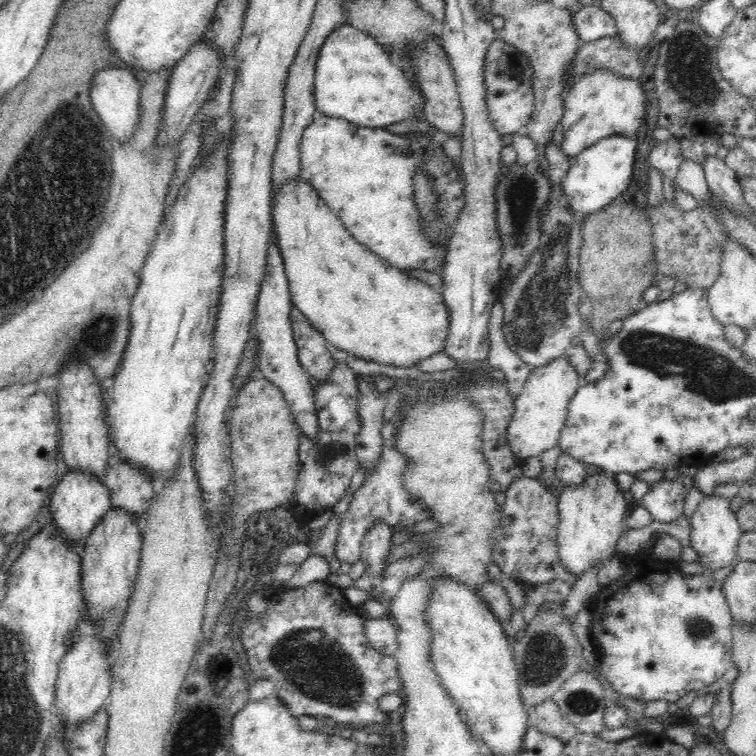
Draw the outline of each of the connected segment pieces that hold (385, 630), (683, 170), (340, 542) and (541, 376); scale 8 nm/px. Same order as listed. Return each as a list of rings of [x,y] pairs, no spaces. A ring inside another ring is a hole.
[[[364,617],[364,635],[372,649],[390,656],[396,652],[396,624],[388,617]]]
[[[682,159],[678,166],[675,182],[684,192],[691,194],[700,206],[704,207],[705,201],[711,196],[708,183],[704,178],[704,169],[695,160]]]
[[[387,442],[378,464],[365,478],[364,483],[354,493],[348,510],[343,514],[339,527],[335,547],[333,550],[336,561],[342,564],[343,568],[349,567],[353,562],[361,558],[361,542],[364,532],[379,520],[390,526],[406,526],[428,518],[426,509],[420,501],[413,501],[410,493],[404,489],[403,475],[406,472],[406,459],[402,453],[394,449],[394,445]]]
[[[566,357],[553,360],[550,364],[536,367],[526,379],[522,392],[514,398],[514,412],[506,424],[506,443],[518,461],[526,462],[528,458],[538,457],[542,452],[558,445],[560,431],[564,428],[568,416],[568,403],[581,384],[578,383],[578,372]]]

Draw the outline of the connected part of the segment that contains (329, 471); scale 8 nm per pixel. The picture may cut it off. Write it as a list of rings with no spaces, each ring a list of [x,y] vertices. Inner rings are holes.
[[[336,363],[327,381],[318,383],[315,392],[314,411],[318,419],[318,434],[309,439],[300,434],[298,442],[298,481],[291,492],[286,507],[298,522],[313,519],[320,509],[330,509],[344,496],[358,470],[355,446],[360,419],[358,419],[358,387],[356,373],[346,363]]]

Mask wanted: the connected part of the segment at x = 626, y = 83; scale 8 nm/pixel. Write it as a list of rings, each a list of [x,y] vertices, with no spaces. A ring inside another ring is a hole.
[[[596,69],[579,76],[565,94],[562,118],[558,128],[562,131],[560,150],[572,161],[577,154],[609,136],[635,136],[644,116],[644,89],[638,79],[616,77],[606,69]]]

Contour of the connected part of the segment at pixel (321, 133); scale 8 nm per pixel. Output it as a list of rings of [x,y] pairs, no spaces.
[[[320,111],[315,113],[312,122],[304,128],[300,142],[300,174],[310,186],[318,192],[320,199],[326,202],[330,211],[334,212],[338,219],[342,220],[350,235],[360,244],[380,255],[390,265],[404,269],[420,269],[438,272],[445,264],[445,256],[448,248],[431,246],[427,236],[421,234],[421,215],[415,208],[412,194],[412,176],[418,170],[418,164],[425,154],[423,170],[429,178],[429,183],[436,197],[438,197],[438,209],[444,219],[446,229],[453,228],[459,215],[465,206],[465,198],[462,192],[462,183],[458,181],[458,170],[452,166],[452,162],[442,150],[442,139],[435,139],[428,143],[424,137],[408,139],[404,135],[392,134],[383,128],[366,128],[352,124],[344,119],[323,115]]]

